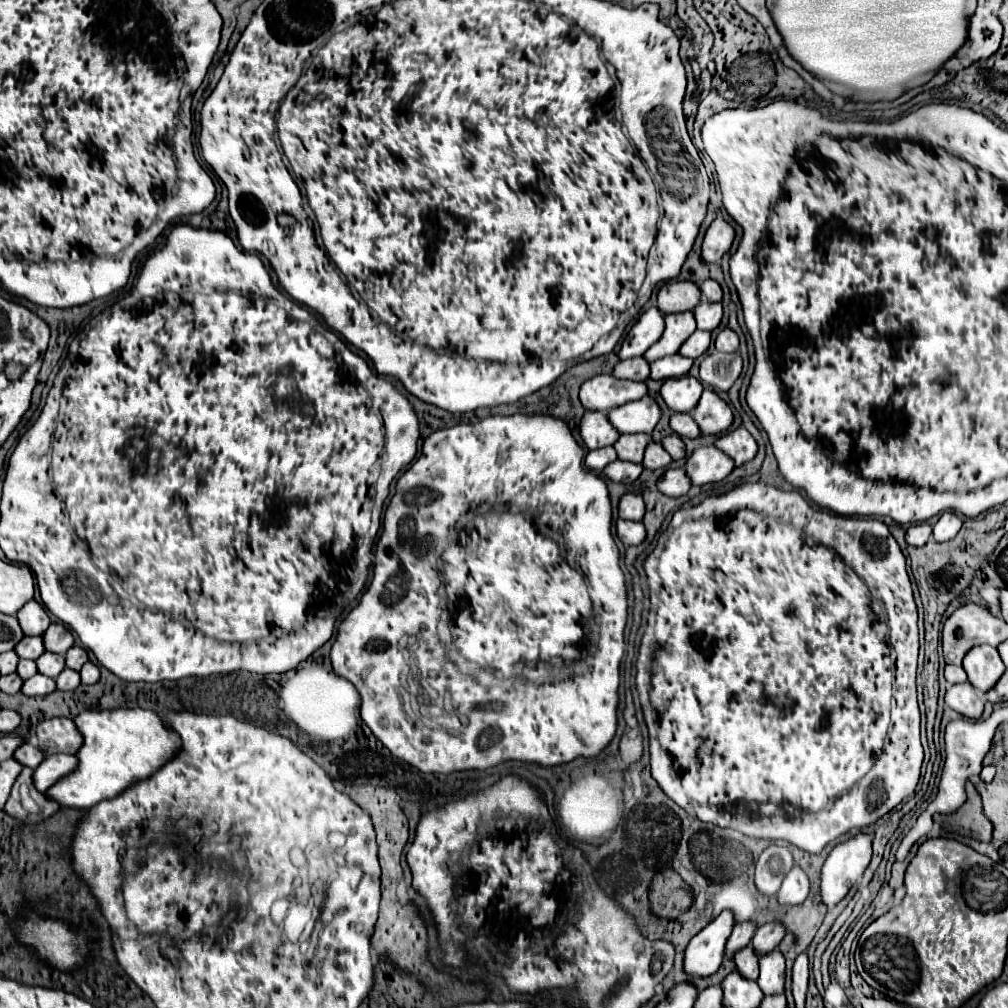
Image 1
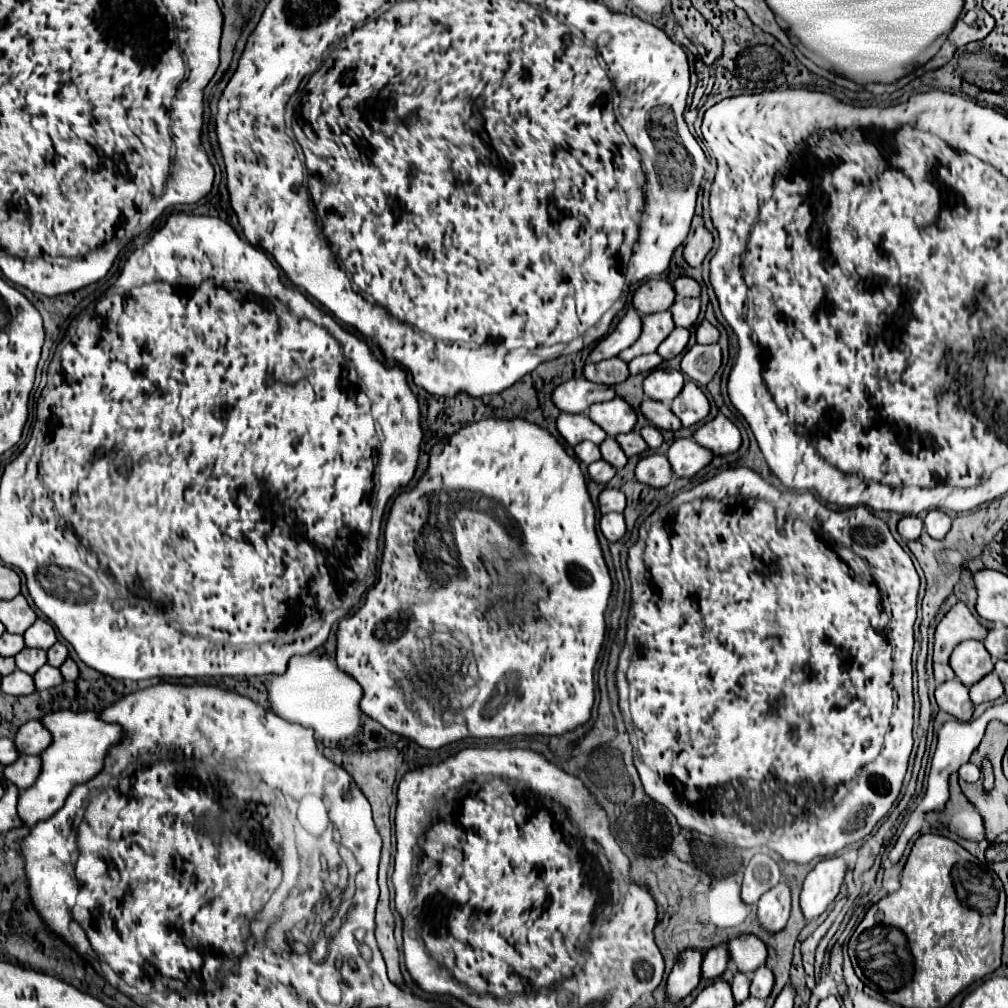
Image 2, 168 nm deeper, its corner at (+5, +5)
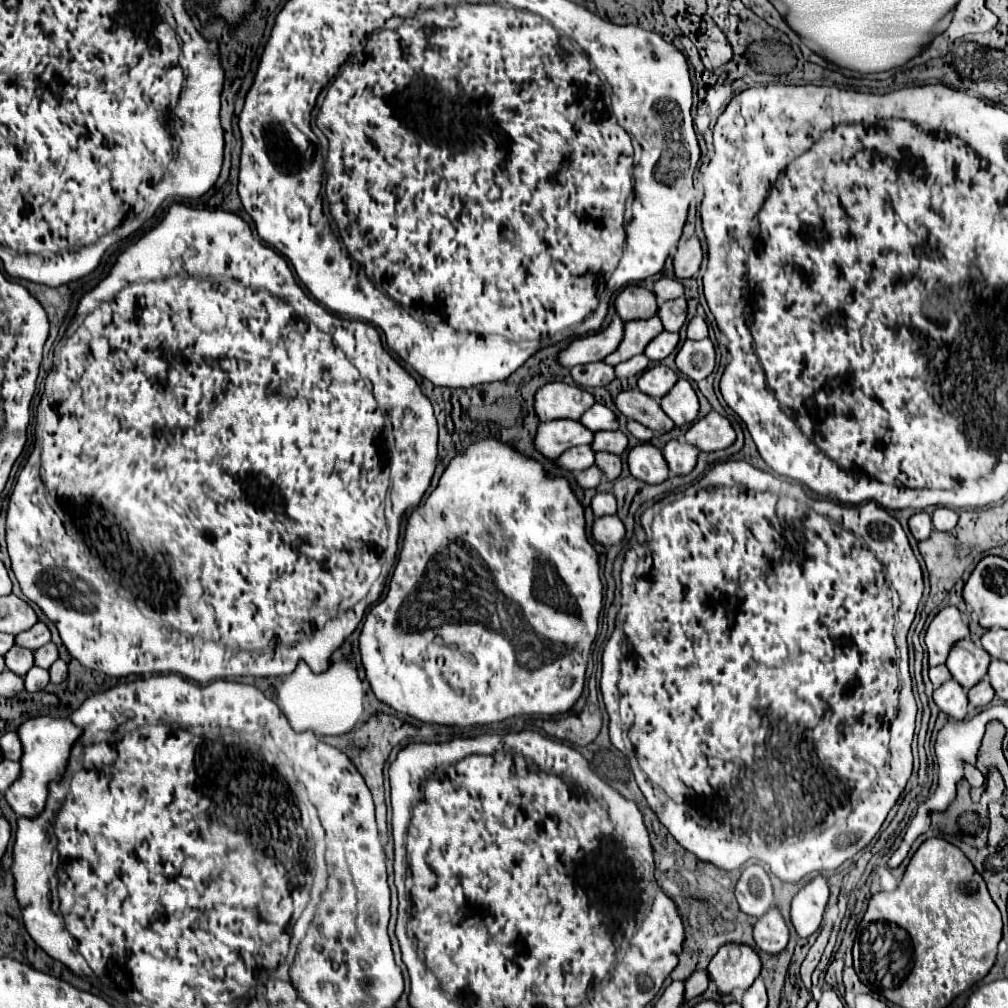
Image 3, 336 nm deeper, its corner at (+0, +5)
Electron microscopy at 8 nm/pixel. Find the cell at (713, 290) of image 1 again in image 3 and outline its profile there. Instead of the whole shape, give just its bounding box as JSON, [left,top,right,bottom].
[653,277,684,305]

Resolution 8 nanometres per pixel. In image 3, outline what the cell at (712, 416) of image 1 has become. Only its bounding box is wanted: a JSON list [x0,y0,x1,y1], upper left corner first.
[659,377,699,427]

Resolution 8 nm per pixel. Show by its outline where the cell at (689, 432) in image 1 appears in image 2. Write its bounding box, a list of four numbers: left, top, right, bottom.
[640,399,682,431]

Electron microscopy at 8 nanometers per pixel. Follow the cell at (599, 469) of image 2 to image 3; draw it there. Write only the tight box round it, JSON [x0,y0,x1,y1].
[575,465,601,489]

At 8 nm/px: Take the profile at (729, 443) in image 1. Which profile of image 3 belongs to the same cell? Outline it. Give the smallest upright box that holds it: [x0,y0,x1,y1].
[685,411,735,451]

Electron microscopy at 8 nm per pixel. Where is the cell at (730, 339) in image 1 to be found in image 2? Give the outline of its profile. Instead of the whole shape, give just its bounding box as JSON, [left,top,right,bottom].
[696,321,720,345]

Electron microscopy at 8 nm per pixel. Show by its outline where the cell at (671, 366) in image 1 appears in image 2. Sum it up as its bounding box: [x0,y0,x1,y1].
[628,353,662,375]

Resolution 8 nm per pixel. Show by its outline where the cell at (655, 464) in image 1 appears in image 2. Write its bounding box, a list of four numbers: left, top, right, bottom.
[616,431,648,457]

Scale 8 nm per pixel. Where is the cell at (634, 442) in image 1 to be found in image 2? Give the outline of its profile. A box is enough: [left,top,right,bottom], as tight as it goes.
[600,437,628,469]

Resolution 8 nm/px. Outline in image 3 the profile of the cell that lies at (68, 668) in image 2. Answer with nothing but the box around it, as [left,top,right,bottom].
[49,659,67,683]

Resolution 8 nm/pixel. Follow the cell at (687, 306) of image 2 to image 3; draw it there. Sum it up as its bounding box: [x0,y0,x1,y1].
[657,297,687,333]

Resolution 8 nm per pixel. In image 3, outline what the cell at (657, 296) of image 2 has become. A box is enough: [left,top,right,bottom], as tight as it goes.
[615,285,657,321]

